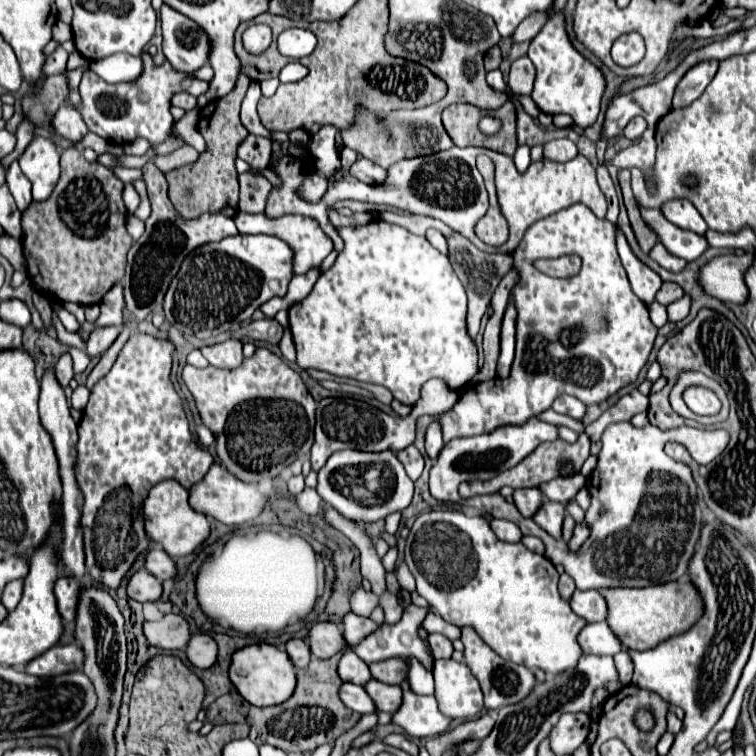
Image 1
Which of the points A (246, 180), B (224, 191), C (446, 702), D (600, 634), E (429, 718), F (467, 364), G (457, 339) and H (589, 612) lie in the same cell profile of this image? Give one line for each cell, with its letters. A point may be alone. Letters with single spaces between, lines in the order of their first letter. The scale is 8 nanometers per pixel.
A
B
C
D
E
F G
H

